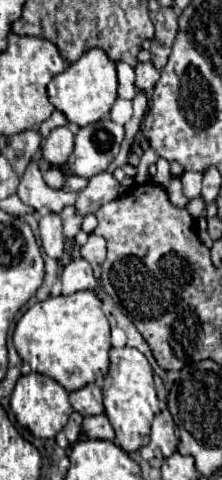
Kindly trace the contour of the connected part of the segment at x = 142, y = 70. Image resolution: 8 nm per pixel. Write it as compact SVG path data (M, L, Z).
M145 61L145 63L137 63L135 67L135 79L137 79L137 87L141 91L151 91L159 79L159 69L153 67L151 61Z

